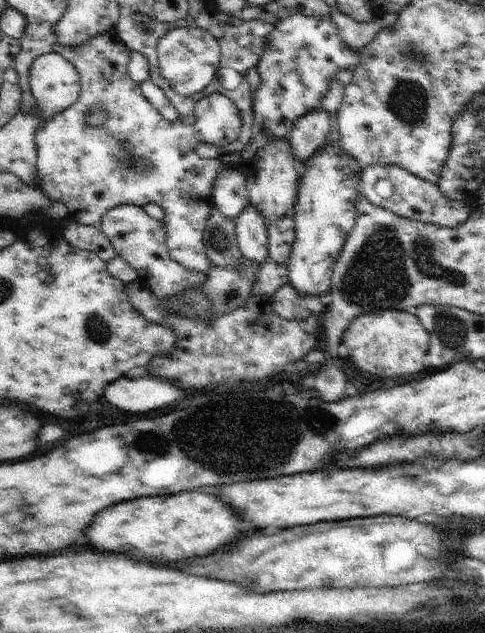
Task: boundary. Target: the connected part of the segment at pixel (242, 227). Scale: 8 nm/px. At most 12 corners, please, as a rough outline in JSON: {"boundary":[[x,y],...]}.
{"boundary":[[254,204],[237,215],[244,258],[269,261],[267,221]]}

